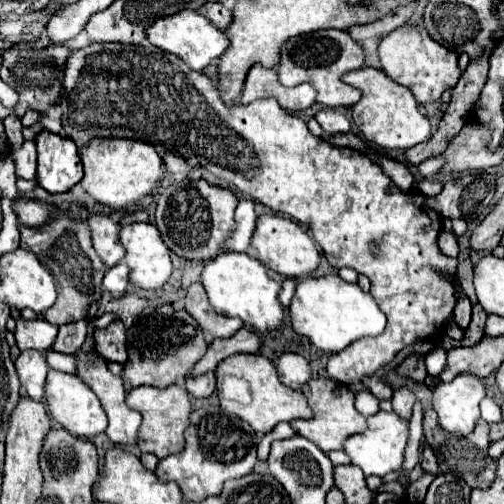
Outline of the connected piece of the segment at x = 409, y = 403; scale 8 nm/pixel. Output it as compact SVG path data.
M398 389L398 391L394 391L394 397L392 397L392 405L394 405L394 413L400 417L400 419L410 419L410 415L412 415L412 407L414 407L414 401L416 401L416 397L414 397L414 393L412 391L408 391L408 389Z

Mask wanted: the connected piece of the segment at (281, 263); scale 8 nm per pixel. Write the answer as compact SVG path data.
M260 215L256 219L256 229L252 233L252 255L254 259L262 261L268 269L282 273L286 277L304 279L312 275L320 263L320 251L310 235L306 235L294 221L278 215Z

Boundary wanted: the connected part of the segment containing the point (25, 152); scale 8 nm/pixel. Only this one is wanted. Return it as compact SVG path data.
M24 141L20 149L12 153L16 165L16 177L20 179L34 179L36 177L36 143Z

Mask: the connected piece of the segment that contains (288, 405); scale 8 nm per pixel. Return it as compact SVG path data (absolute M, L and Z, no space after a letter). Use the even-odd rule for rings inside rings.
M234 355L224 359L216 375L216 393L220 399L220 407L226 413L232 413L246 421L256 433L268 433L272 431L280 421L294 421L294 419L306 419L310 417L312 409L302 397L300 391L294 391L278 381L276 367L270 359L262 355Z

